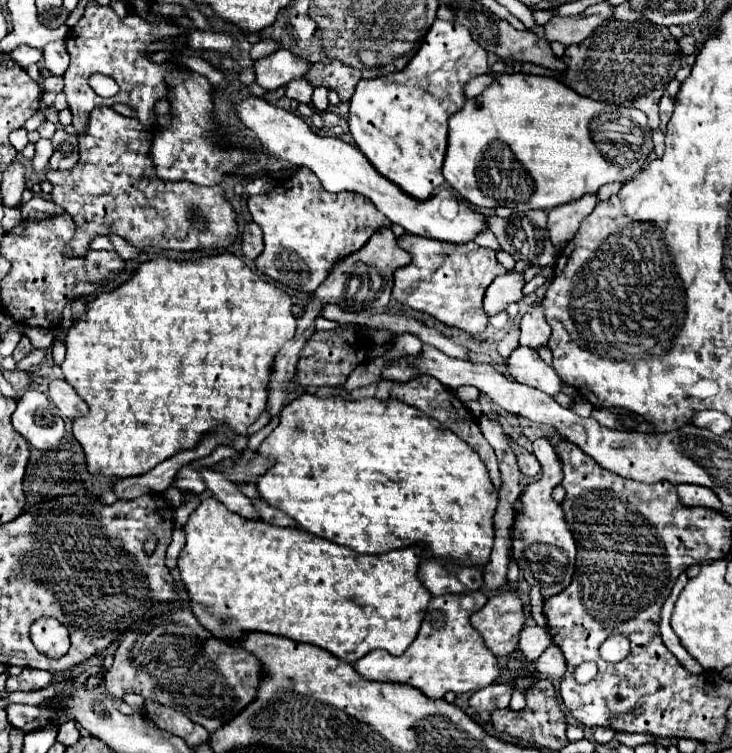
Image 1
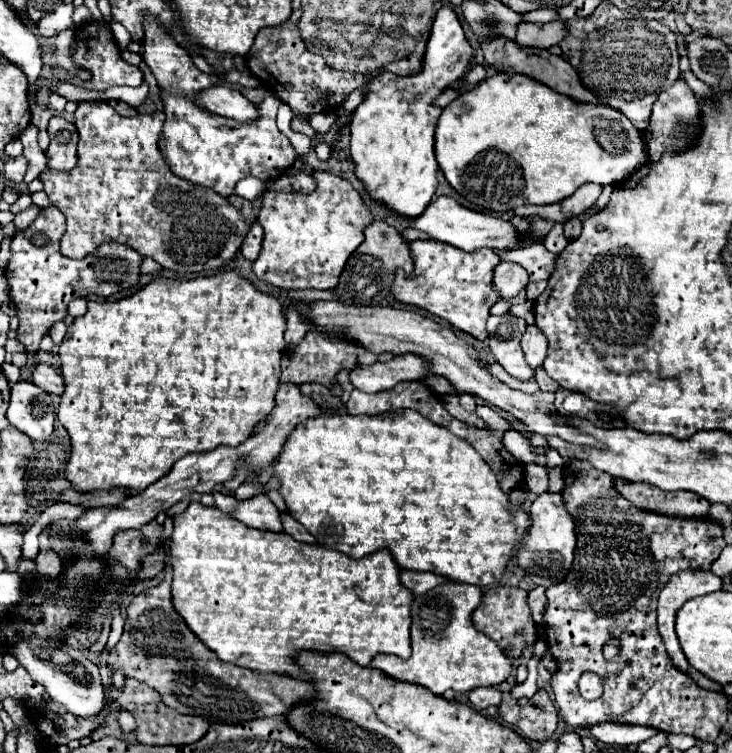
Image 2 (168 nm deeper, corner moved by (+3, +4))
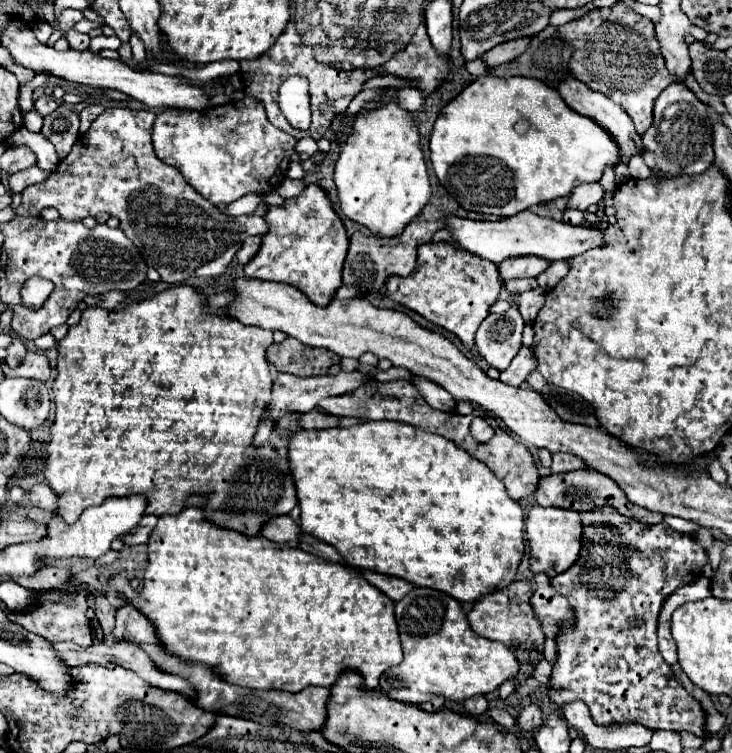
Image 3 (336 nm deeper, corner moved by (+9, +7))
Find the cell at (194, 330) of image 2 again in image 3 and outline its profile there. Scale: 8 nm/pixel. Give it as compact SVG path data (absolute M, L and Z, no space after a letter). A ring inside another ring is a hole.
M186 285L122 311L84 309L82 319L58 341L56 413L44 455L46 483L58 495L56 513L66 523L76 523L84 509L102 505L108 497L142 495L148 503L144 513L160 517L182 511L190 495L204 495L202 509L210 523L246 535L260 535L270 519L288 515L298 503L288 459L276 455L272 461L242 461L254 441L260 415L270 403L268 345L272 345L272 331L206 315L204 295Z

